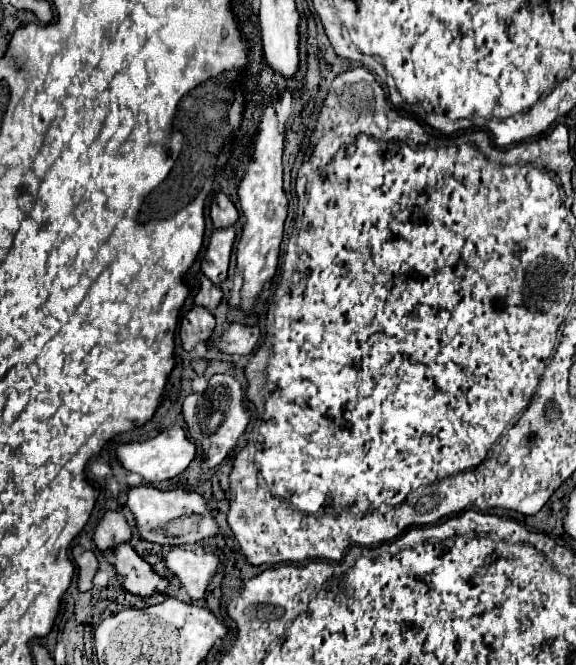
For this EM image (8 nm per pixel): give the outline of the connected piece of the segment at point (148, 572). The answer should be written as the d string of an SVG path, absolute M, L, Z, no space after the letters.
M123 543L115 549L115 567L117 573L125 579L121 581L127 591L139 597L153 597L163 593L169 587L169 579L161 577L153 565L149 565L133 547L131 543Z

